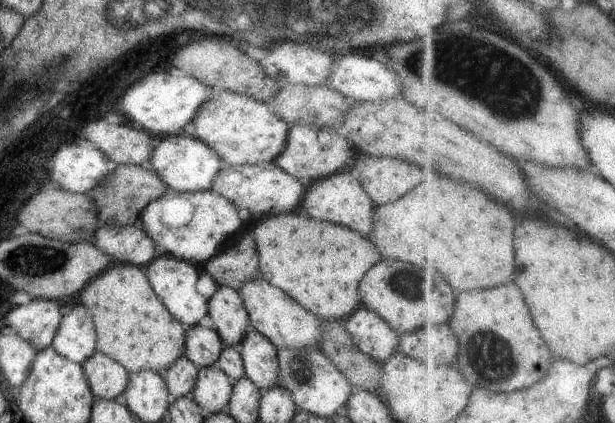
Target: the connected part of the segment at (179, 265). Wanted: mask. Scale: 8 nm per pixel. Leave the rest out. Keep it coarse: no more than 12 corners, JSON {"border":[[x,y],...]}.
{"border":[[180,258],[152,259],[146,277],[182,325],[208,315],[201,274]]}

